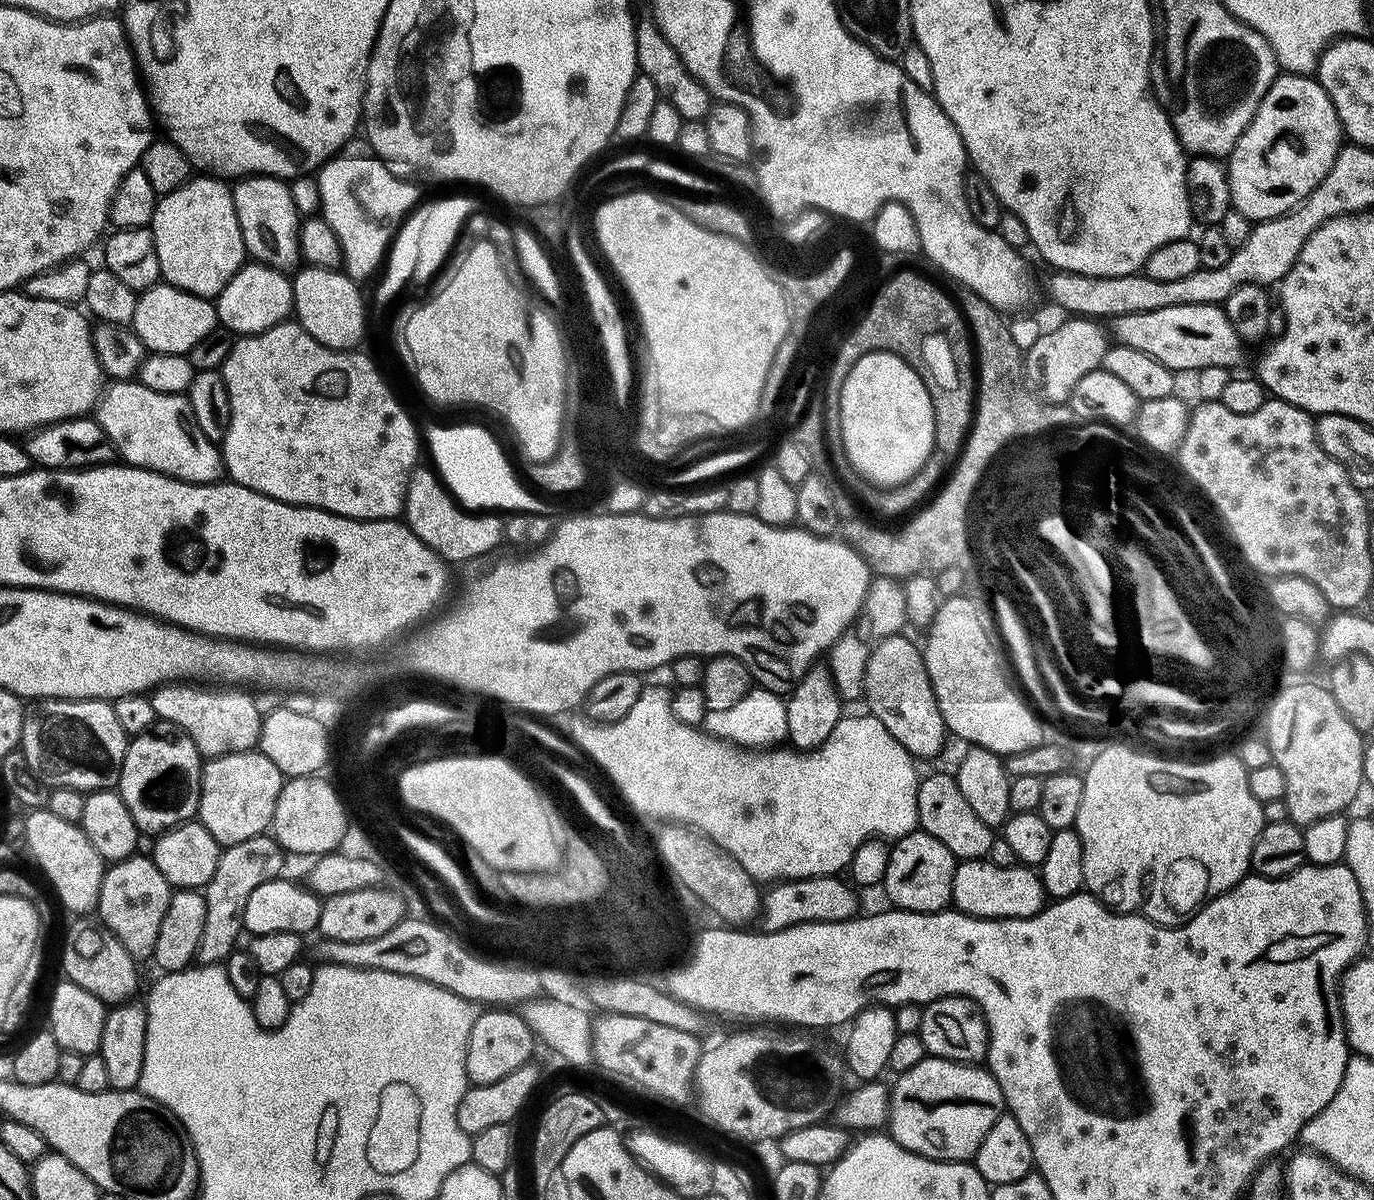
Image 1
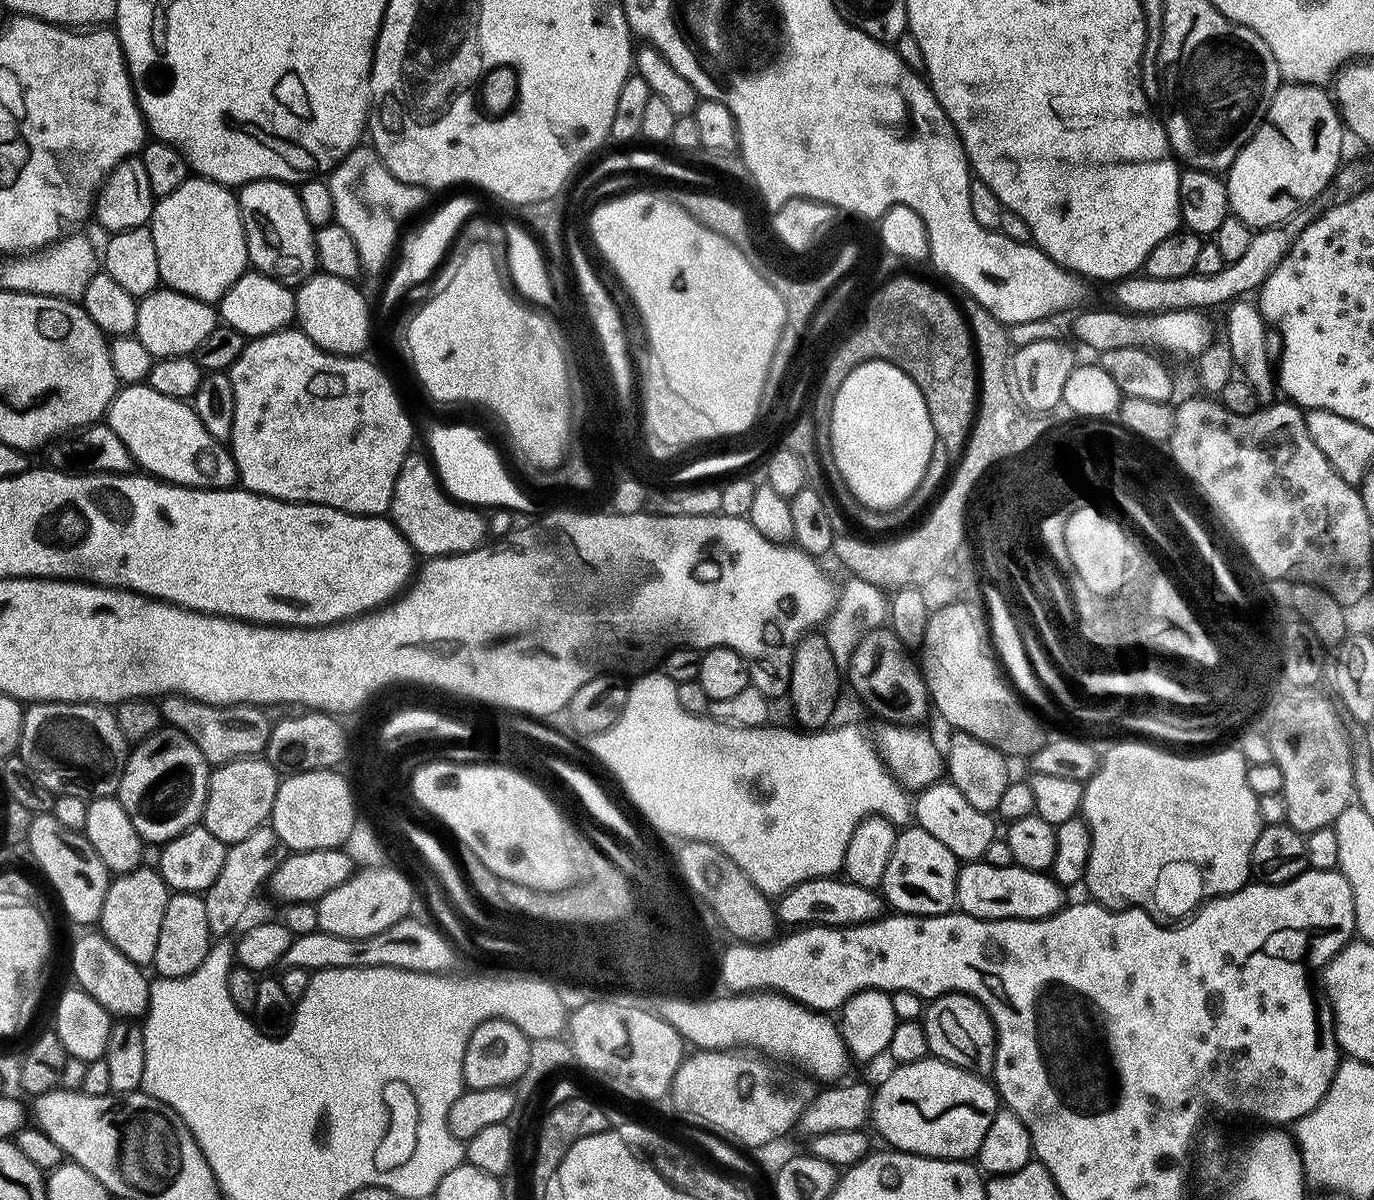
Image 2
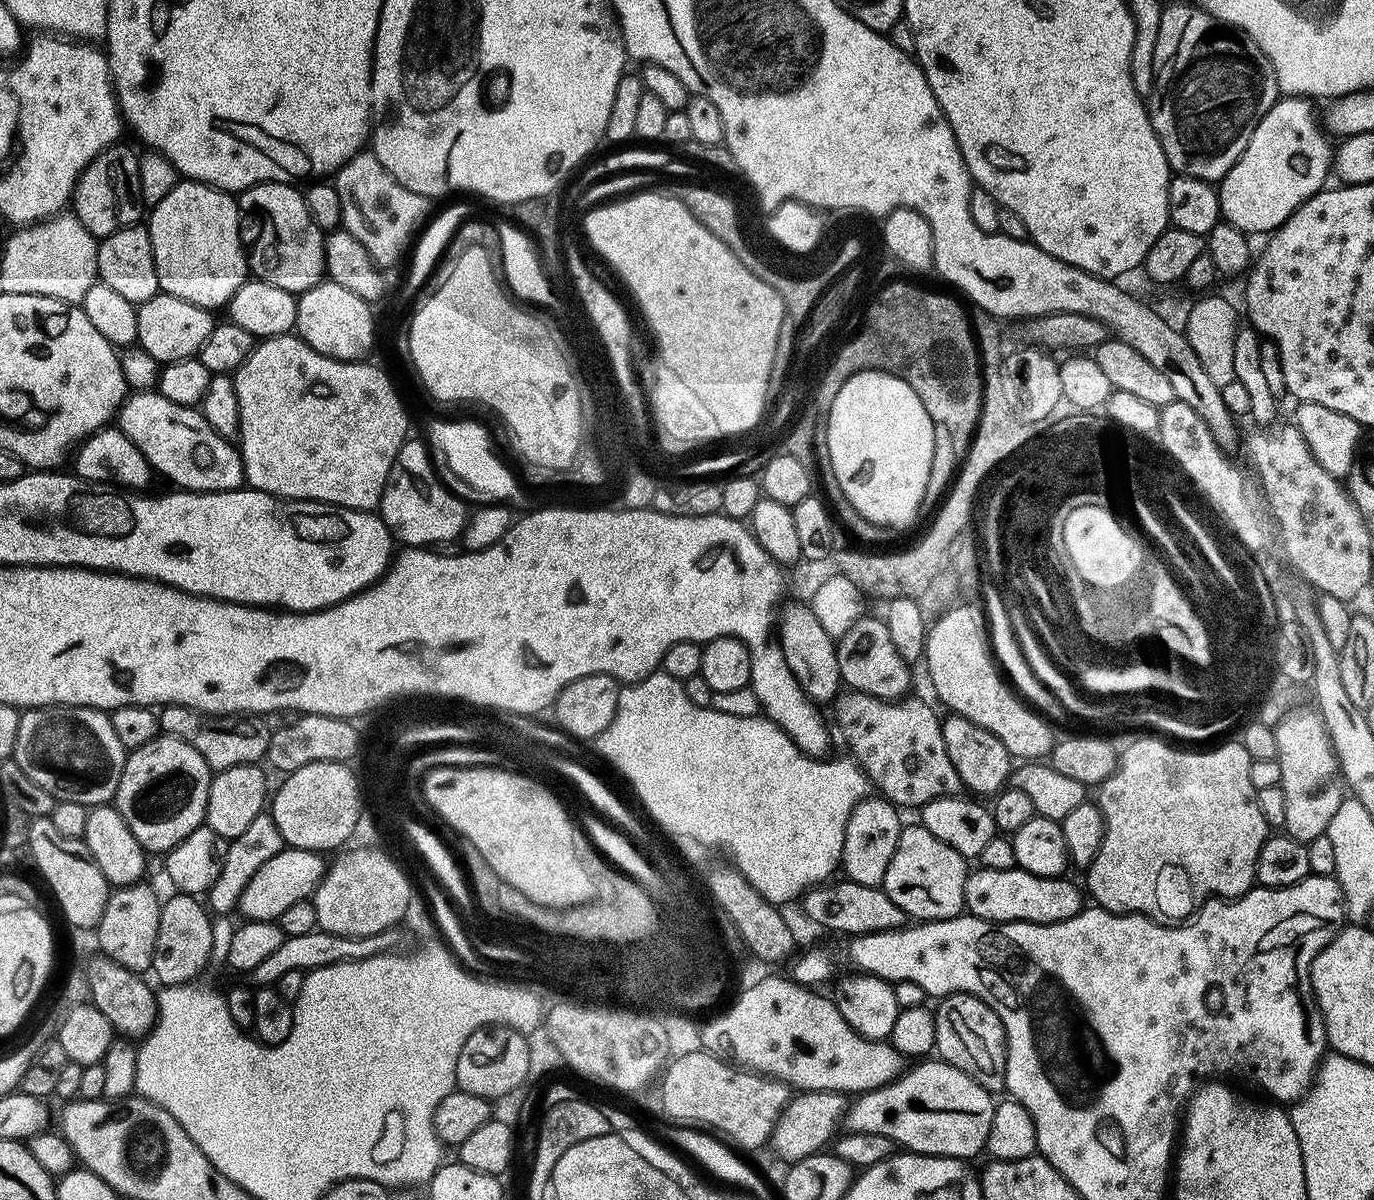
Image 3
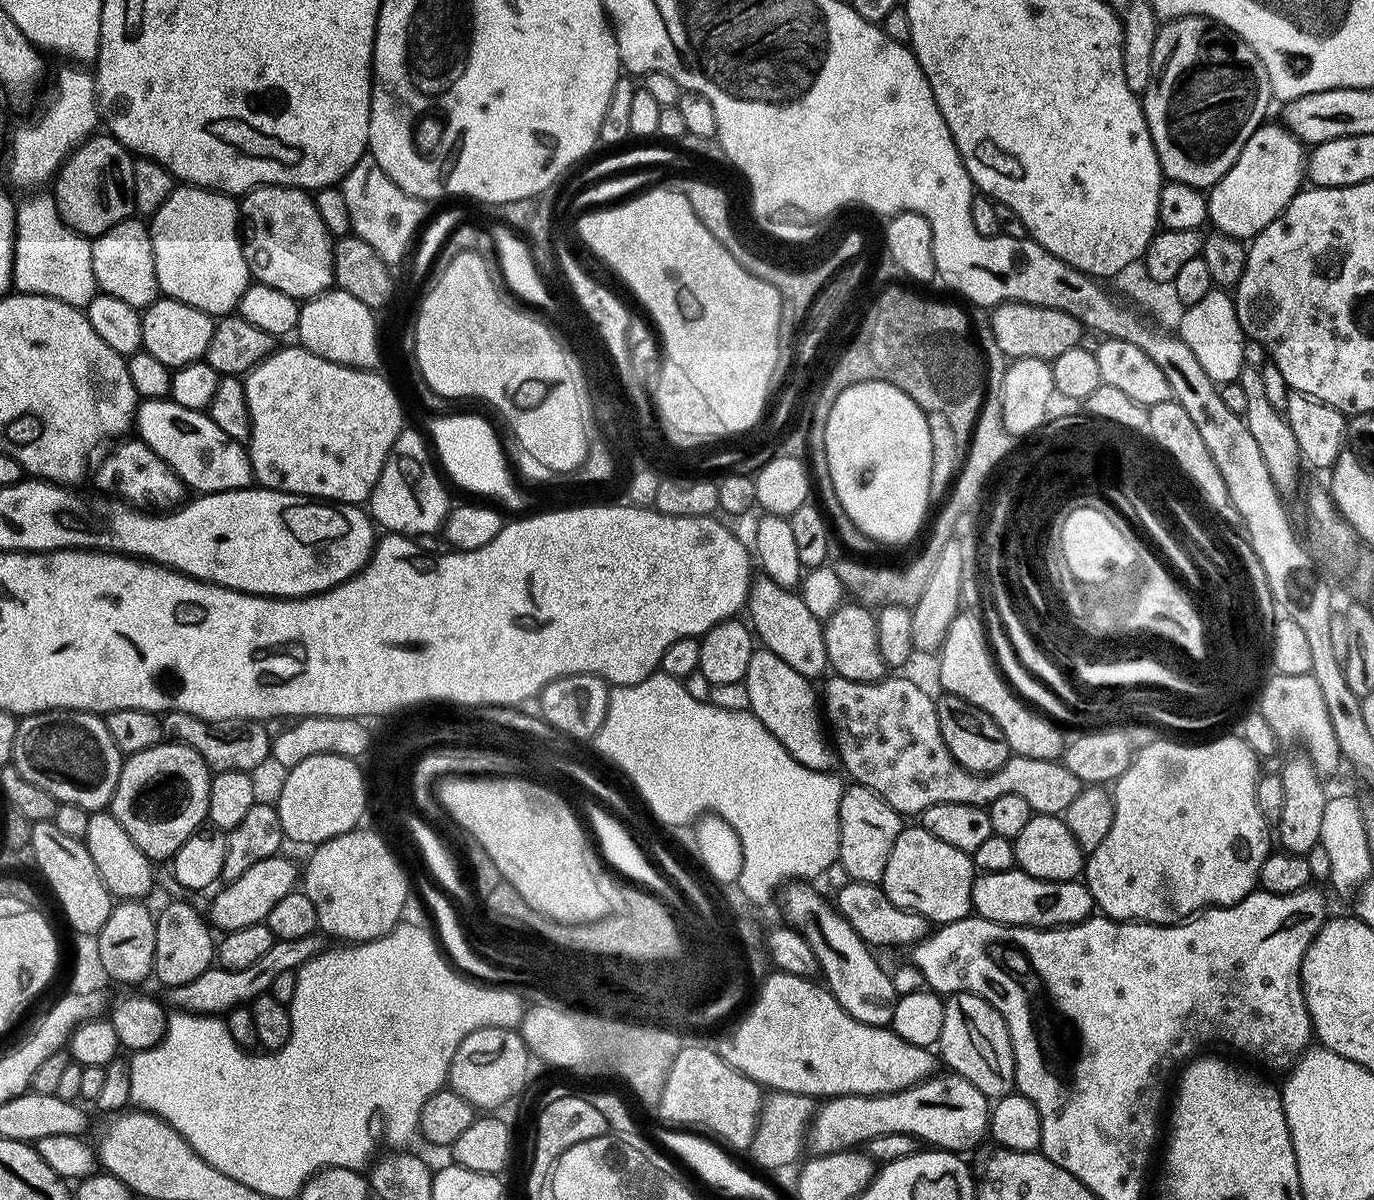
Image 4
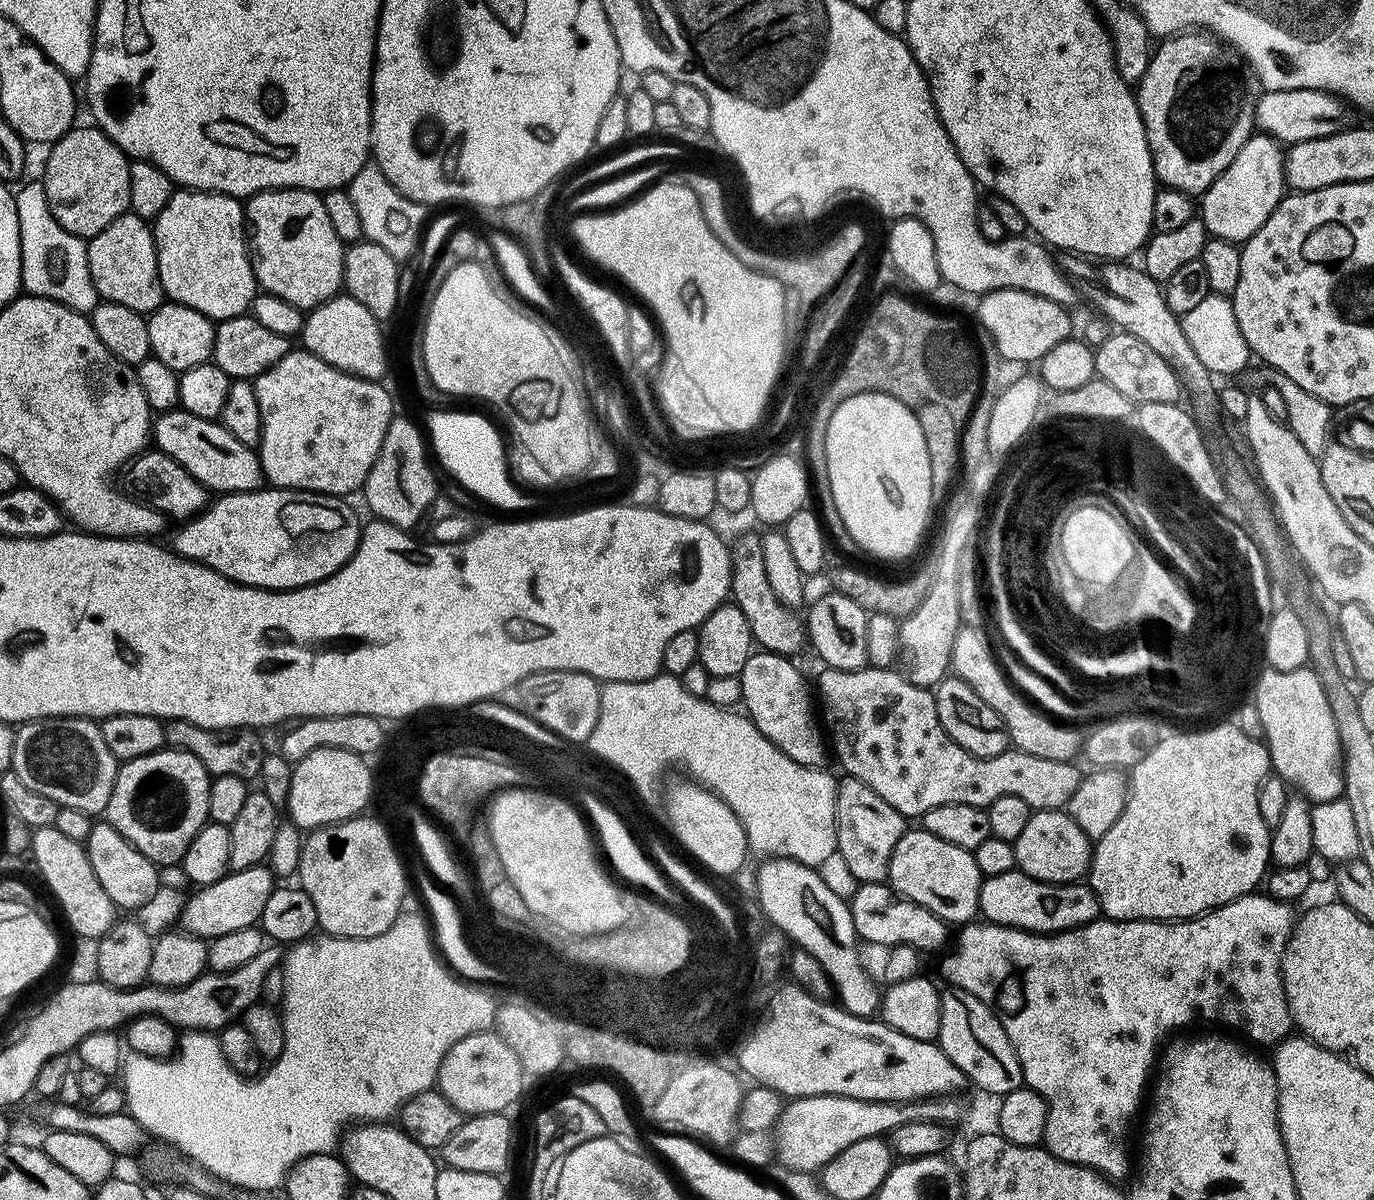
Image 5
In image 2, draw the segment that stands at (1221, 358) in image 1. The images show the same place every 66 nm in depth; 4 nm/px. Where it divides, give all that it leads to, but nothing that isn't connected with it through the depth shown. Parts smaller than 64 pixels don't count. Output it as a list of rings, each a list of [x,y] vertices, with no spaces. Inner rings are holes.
[[[1092,308],[1089,312],[1080,310],[1075,313],[1076,321],[1072,332],[1096,354],[1120,350],[1122,348],[1147,348],[1161,350],[1169,348],[1172,352],[1181,352],[1184,356],[1199,358],[1214,343],[1212,324],[1200,310],[1190,312],[1153,312],[1151,314],[1133,314],[1123,310],[1111,312],[1108,308]]]

